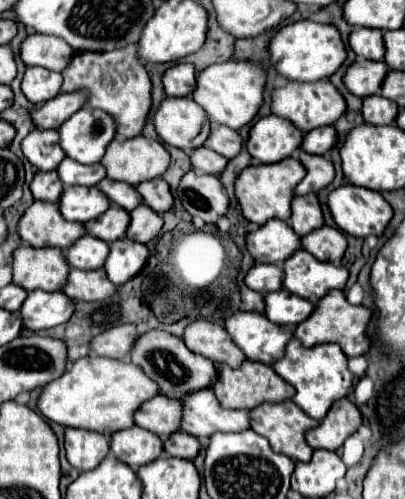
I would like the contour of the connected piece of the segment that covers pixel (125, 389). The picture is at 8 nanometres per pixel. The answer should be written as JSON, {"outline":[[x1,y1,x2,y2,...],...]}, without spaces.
{"outline":[[90,355,78,359,66,375,48,383,38,399,42,415,66,427,80,427,88,431,100,431,104,435,128,429,134,425,134,413,140,405,160,393,156,381,152,381,144,371,126,361,116,361,108,357]]}

